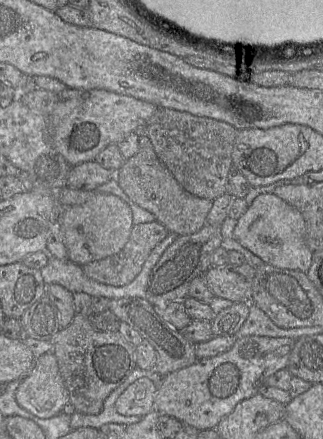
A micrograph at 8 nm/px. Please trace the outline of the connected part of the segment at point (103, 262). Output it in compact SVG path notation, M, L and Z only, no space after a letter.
M158 221L134 224L129 240L118 253L82 266L84 274L97 282L124 286L140 273L154 247L169 231Z

